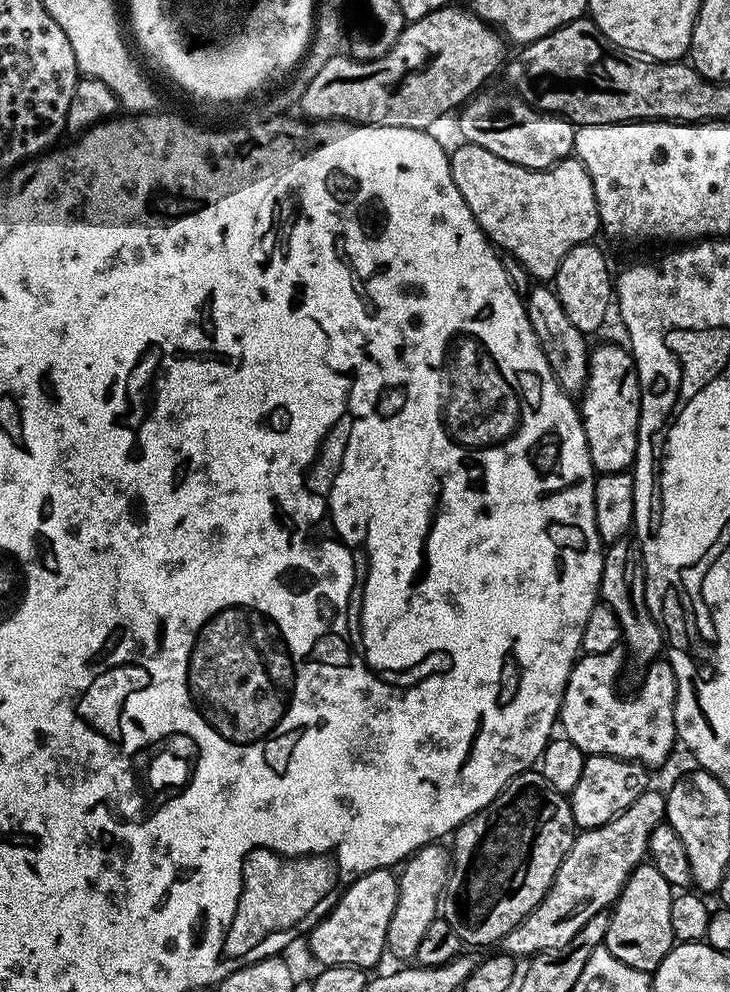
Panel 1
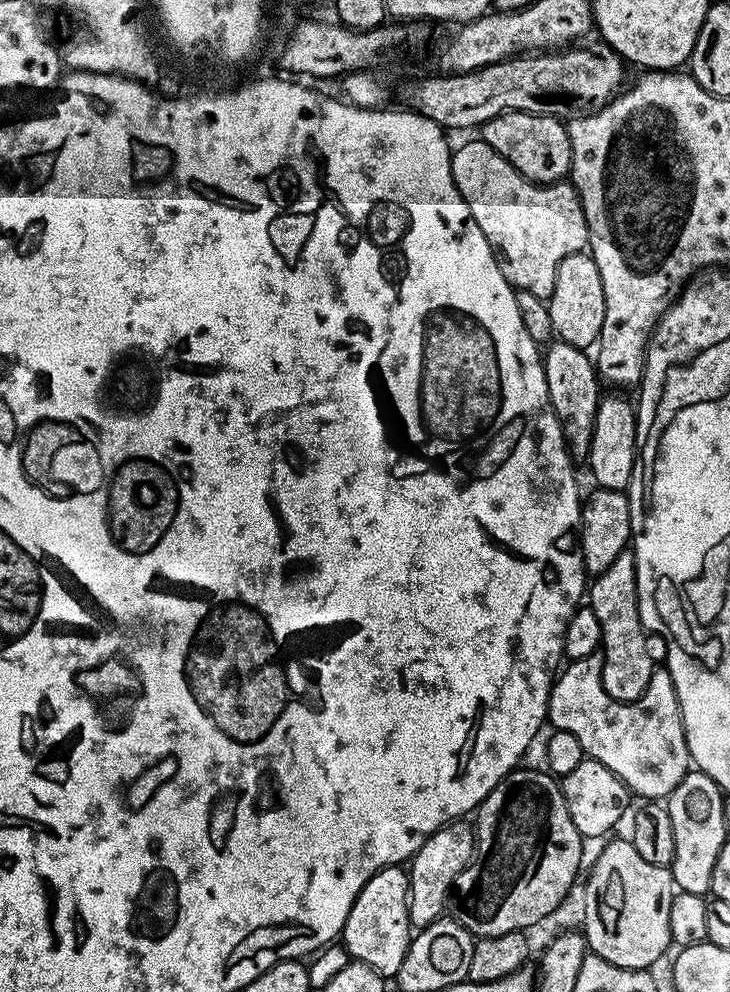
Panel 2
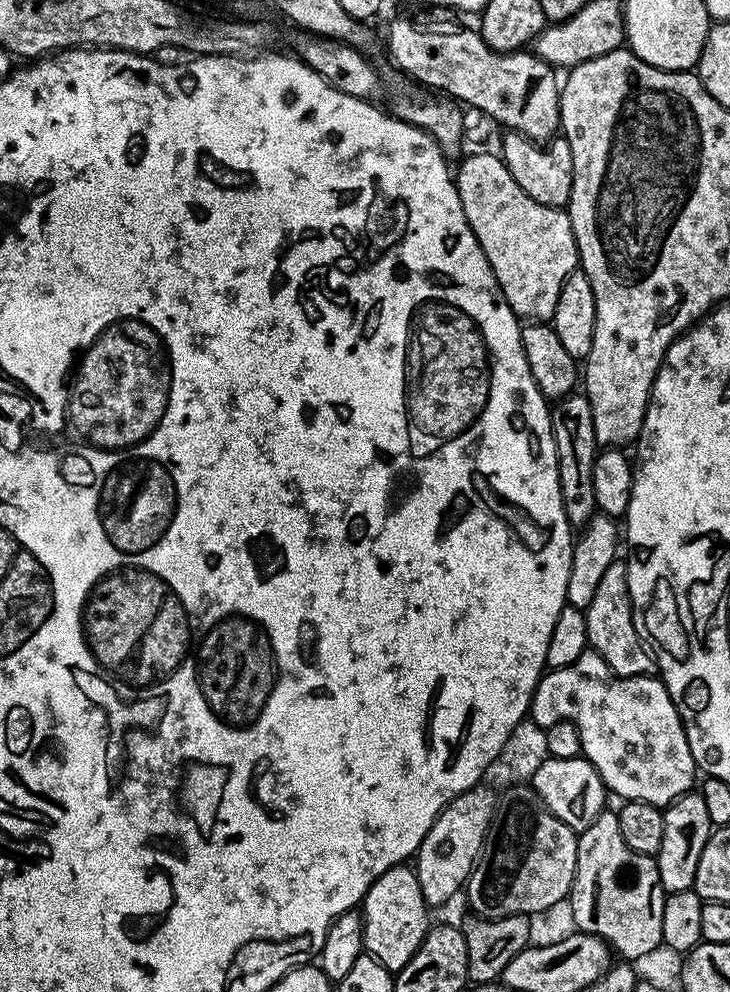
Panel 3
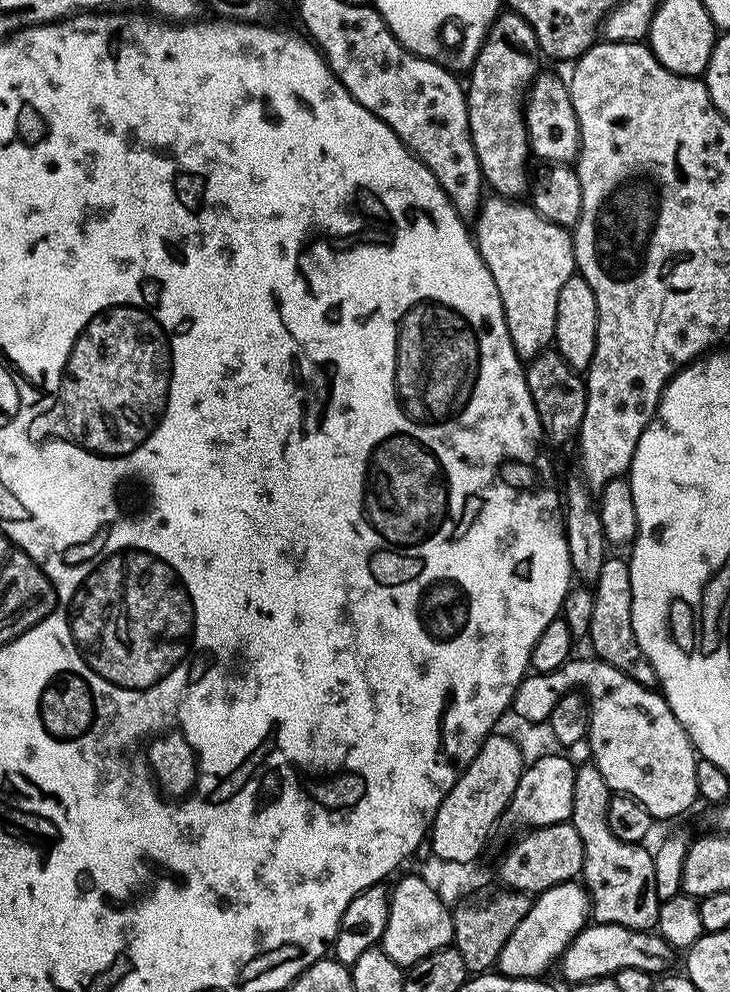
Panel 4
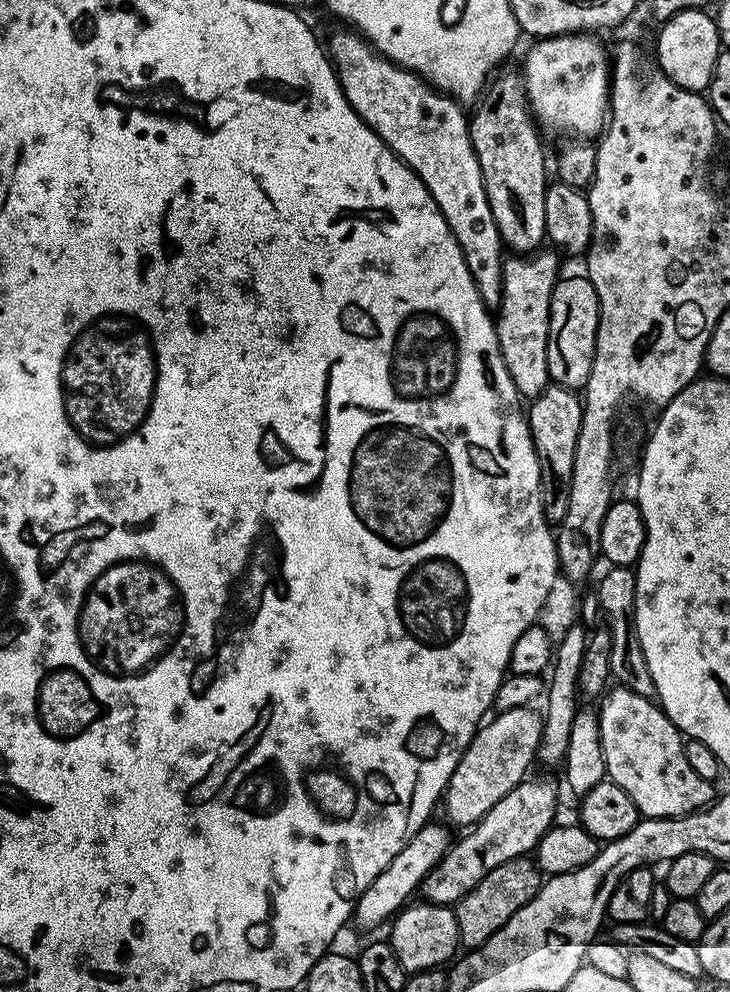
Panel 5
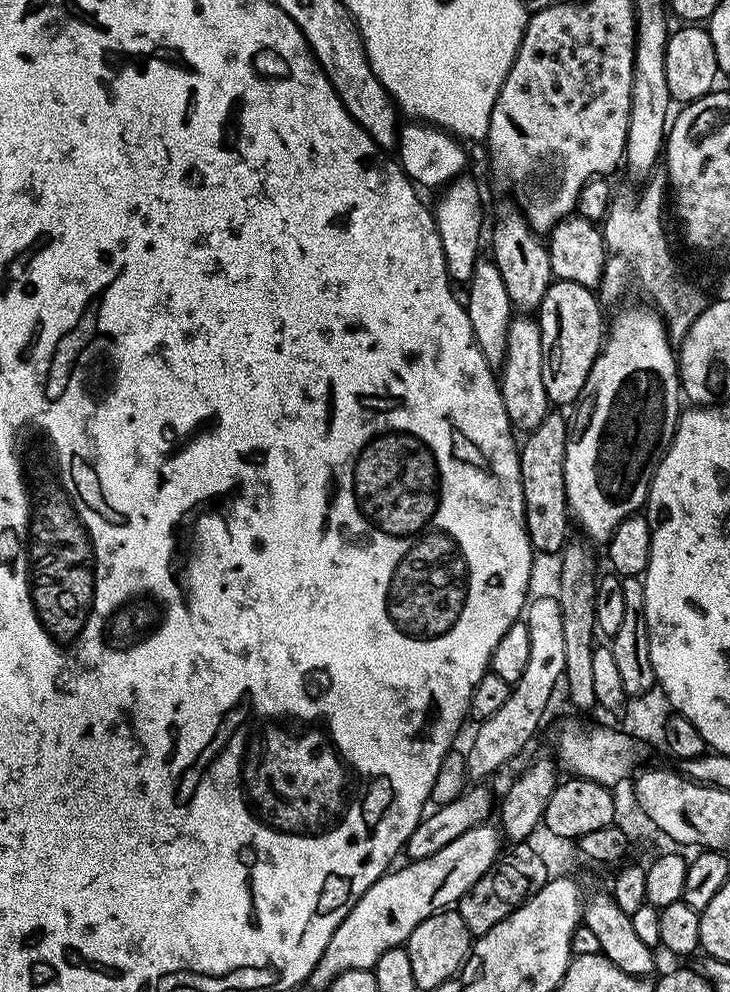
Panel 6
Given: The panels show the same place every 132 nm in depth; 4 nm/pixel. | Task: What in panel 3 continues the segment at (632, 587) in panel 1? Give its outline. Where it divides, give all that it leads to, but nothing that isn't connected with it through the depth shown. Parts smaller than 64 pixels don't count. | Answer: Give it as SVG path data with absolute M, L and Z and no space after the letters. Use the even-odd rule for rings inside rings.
M616 559L602 574L602 582L598 582L598 590L594 594L594 602L584 613L588 643L591 651L598 653L608 663L608 670L618 676L656 676L656 657L640 639L634 626L632 599L628 589L628 566L623 559Z

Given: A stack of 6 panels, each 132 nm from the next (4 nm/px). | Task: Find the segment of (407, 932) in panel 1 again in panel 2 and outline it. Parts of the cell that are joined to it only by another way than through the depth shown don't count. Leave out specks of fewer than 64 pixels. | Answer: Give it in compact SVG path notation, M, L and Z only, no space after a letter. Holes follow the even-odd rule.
M453 822L444 825L433 836L428 837L428 841L416 851L416 855L410 861L410 871L408 872L408 923L413 929L421 930L442 916L448 902L448 894L452 891L452 884L472 858L472 851L476 845L476 833L471 823L464 823L468 822Z

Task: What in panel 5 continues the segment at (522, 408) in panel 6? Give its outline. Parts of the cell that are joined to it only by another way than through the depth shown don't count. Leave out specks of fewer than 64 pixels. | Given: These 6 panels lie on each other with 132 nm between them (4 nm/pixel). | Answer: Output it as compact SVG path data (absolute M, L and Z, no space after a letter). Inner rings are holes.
M540 250L535 254L512 254L505 259L502 298L494 320L502 350L502 362L506 362L506 370L510 370L510 378L524 398L541 396L550 383L546 358L550 298L558 279L556 271L560 268L561 257L555 251L544 251Z

